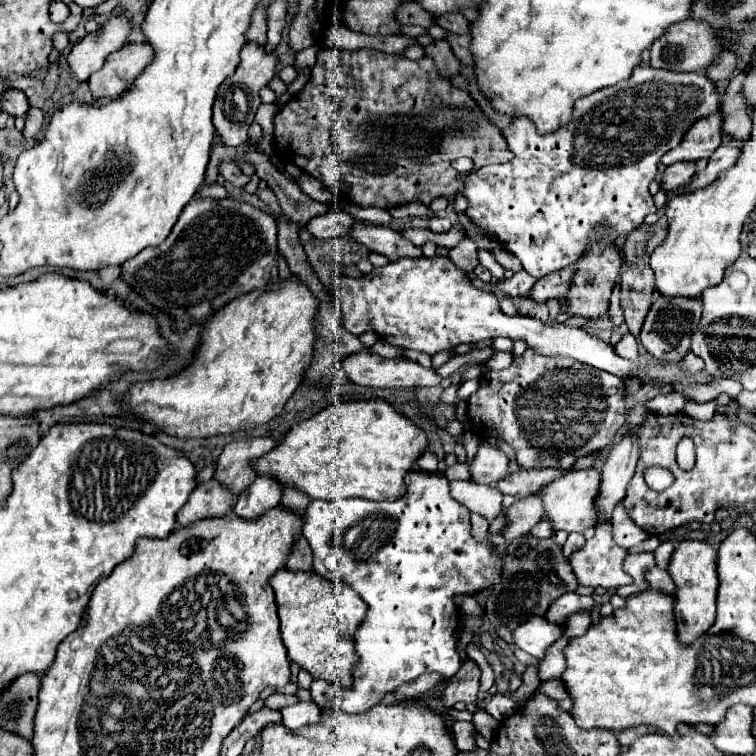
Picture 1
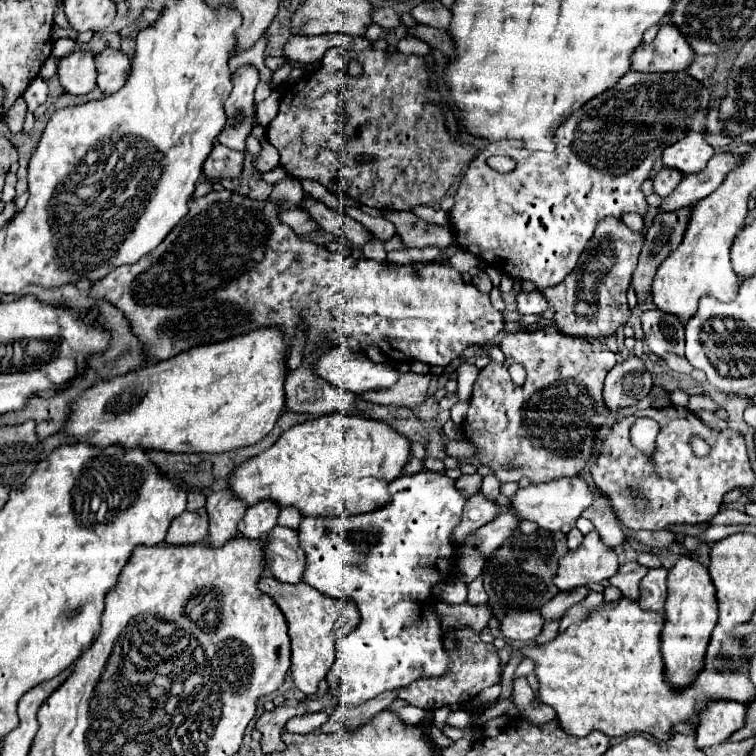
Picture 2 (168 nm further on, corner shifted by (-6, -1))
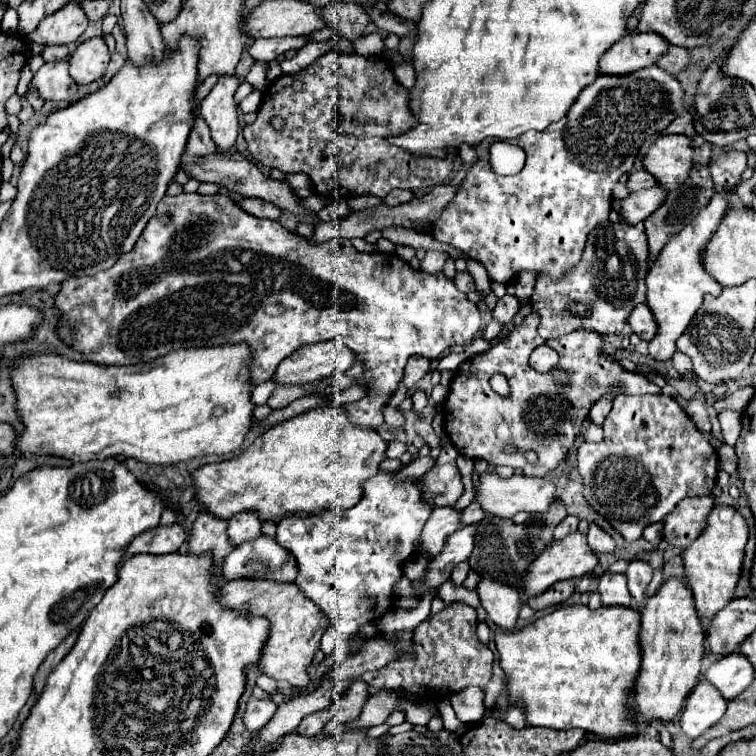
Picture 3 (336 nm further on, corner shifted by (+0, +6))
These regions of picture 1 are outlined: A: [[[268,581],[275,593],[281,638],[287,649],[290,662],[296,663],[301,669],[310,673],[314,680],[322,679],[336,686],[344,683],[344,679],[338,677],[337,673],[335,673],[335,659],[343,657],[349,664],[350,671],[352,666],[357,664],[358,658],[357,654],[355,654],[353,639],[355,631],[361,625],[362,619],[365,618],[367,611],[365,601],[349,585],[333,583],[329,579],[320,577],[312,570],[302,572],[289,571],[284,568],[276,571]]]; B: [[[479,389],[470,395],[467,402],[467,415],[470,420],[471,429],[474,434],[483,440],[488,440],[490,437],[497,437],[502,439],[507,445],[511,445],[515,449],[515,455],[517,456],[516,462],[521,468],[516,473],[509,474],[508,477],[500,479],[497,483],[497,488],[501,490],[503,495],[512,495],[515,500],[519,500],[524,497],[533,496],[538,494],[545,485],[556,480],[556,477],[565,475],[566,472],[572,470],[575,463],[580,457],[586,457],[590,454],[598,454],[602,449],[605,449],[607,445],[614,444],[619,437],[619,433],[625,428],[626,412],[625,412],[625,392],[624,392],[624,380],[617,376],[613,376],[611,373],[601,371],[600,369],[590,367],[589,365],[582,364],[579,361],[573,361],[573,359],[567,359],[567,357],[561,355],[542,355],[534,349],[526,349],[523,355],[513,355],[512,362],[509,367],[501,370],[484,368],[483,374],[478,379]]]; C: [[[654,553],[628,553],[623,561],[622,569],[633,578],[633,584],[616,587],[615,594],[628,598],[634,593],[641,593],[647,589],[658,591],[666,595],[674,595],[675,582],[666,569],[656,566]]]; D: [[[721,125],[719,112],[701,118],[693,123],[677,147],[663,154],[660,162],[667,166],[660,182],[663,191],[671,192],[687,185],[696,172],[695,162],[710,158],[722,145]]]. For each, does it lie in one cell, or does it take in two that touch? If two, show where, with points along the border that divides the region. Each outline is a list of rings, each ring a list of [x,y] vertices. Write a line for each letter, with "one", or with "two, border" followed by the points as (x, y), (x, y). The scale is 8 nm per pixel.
A: one
B: two, border (521, 470), (523, 468), (554, 467), (565, 472)
C: two, border (656, 566), (652, 566), (644, 574), (644, 579), (650, 587)
D: two, border (694, 162), (678, 161), (672, 162), (667, 166)

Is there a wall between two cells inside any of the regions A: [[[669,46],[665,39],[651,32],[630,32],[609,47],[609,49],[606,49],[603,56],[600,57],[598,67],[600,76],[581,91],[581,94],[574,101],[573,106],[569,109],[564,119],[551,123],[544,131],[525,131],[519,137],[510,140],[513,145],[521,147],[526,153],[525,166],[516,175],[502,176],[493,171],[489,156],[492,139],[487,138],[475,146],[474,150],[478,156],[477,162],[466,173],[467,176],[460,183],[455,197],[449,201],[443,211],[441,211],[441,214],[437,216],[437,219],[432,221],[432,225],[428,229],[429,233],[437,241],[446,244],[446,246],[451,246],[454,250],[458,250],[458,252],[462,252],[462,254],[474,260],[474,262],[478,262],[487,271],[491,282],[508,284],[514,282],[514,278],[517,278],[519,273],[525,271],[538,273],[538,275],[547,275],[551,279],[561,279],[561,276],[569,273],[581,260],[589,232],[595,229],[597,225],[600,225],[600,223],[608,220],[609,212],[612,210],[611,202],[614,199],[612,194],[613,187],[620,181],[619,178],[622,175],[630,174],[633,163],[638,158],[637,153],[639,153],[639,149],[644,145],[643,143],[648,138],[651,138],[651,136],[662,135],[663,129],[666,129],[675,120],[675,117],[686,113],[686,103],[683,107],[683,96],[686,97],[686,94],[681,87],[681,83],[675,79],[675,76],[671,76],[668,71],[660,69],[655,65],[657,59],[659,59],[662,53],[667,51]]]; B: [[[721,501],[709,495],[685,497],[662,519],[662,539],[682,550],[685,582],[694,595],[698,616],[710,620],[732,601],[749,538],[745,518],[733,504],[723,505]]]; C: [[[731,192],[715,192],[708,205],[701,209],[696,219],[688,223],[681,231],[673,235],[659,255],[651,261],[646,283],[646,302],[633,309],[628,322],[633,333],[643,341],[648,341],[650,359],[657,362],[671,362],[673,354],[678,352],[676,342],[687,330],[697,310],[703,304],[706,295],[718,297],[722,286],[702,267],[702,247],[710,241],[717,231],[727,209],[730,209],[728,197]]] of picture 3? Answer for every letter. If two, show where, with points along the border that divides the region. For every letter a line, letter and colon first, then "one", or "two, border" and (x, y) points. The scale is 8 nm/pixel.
A: two, border (654, 65), (645, 66), (626, 74), (600, 75)
B: two, border (716, 500), (707, 512), (702, 529), (689, 544), (681, 549)
C: two, border (646, 301), (653, 321), (656, 324), (656, 332), (648, 341)

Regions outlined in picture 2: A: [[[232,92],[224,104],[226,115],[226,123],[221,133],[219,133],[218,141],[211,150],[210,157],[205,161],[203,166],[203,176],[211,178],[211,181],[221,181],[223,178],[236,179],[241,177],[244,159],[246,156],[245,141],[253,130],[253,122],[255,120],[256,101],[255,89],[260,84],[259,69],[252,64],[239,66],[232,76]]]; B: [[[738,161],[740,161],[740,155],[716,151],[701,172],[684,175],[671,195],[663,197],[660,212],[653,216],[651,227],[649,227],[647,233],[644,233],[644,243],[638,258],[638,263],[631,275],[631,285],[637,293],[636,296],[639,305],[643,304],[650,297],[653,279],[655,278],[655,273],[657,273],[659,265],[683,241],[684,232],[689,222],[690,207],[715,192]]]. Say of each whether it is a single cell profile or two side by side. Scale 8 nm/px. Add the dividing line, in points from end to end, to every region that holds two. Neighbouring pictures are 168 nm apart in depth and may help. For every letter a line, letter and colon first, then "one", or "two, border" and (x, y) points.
A: two, border (217, 141), (228, 148), (244, 151)
B: two, border (689, 207), (685, 206), (668, 211), (660, 211)

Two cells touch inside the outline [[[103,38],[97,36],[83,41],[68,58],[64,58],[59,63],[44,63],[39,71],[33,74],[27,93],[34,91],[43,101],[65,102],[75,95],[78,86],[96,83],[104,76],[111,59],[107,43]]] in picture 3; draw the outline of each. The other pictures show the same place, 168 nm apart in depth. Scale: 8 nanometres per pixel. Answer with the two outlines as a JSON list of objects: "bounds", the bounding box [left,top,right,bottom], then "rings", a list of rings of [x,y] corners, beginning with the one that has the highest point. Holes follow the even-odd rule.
[{"bounds":[68,37,111,86],"rings":[[[104,37],[83,41],[68,57],[70,79],[78,86],[96,83],[105,74],[111,54]]]},{"bounds":[27,58,78,101],"rings":[[[68,58],[59,63],[49,62],[33,74],[27,93],[34,91],[43,101],[68,101],[78,91],[78,85],[70,79]]]}]

